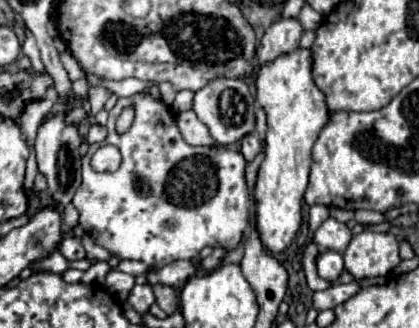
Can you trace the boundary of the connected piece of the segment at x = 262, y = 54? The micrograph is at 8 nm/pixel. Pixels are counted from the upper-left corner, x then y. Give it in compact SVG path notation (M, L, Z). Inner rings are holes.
M294 18L274 22L264 32L264 36L260 40L260 46L256 48L258 66L262 66L266 62L272 62L272 60L276 60L276 58L280 58L288 52L294 52L298 48L302 32L304 32L304 28Z

